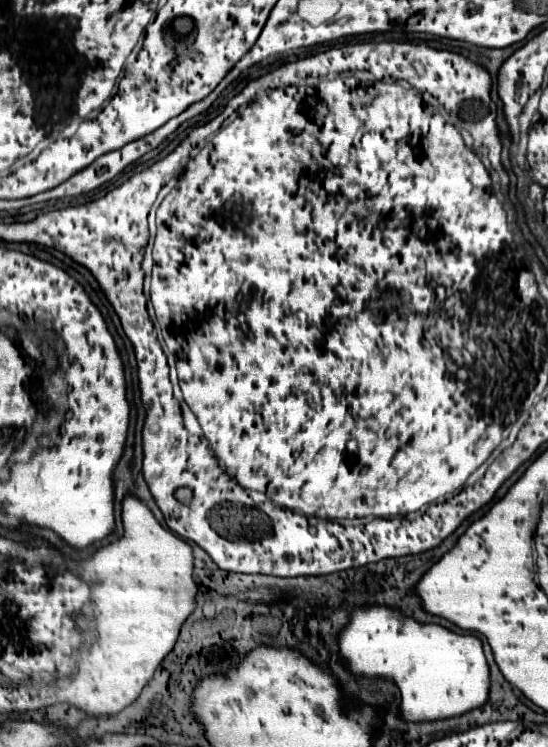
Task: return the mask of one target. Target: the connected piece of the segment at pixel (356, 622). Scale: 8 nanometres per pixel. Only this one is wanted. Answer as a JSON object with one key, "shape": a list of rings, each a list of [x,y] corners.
{"shape":[[[353,609],[351,623],[339,633],[339,653],[357,675],[393,679],[401,691],[401,717],[407,721],[455,717],[487,701],[489,667],[477,637],[457,635],[439,625],[401,621],[391,609]]]}

